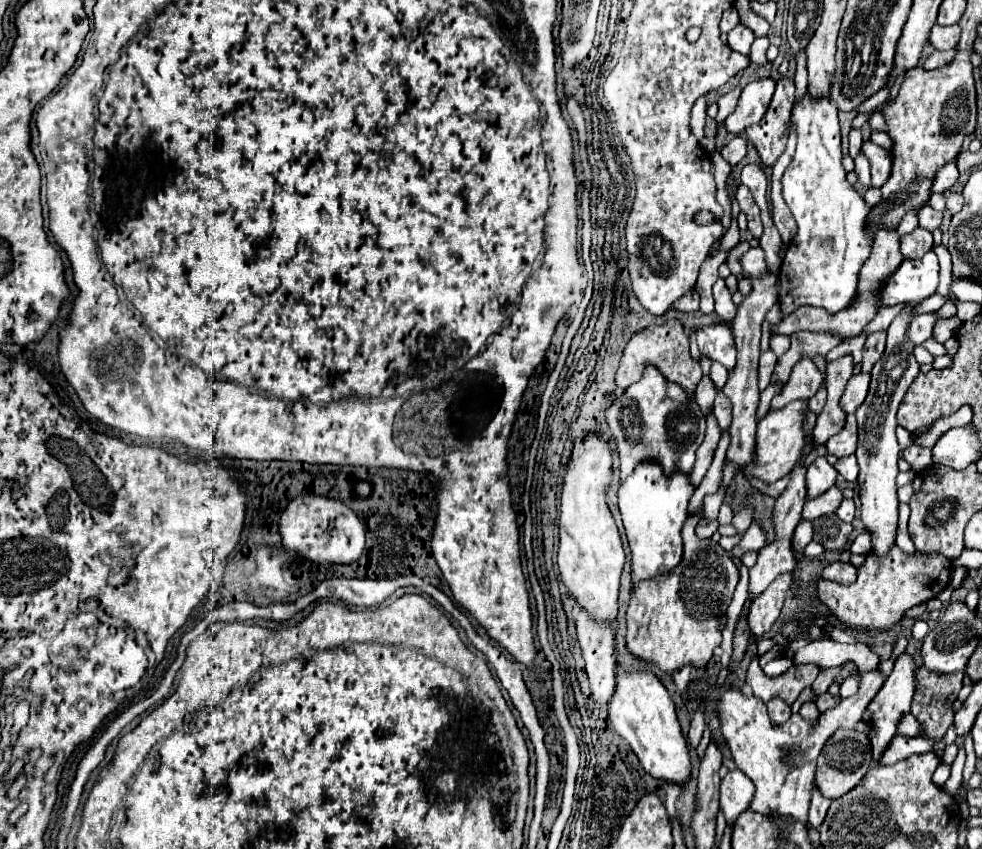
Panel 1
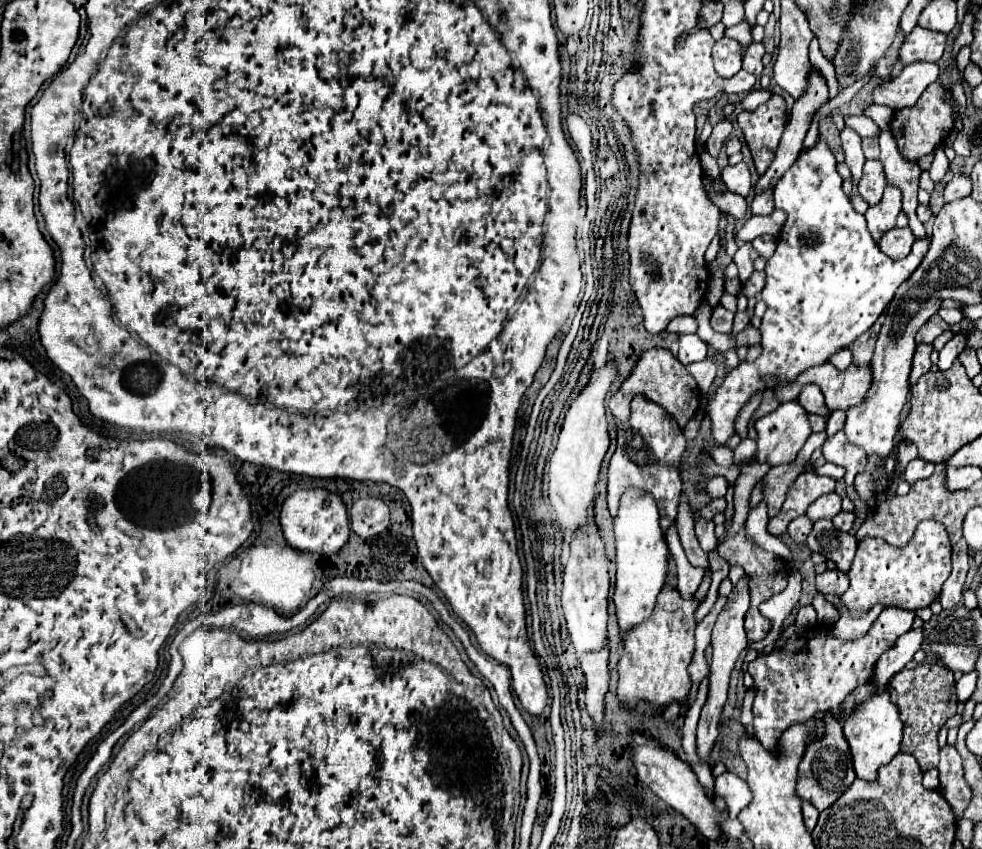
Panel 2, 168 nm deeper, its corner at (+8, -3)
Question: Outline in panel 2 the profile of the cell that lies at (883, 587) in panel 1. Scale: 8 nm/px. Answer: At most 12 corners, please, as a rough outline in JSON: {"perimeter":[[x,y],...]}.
{"perimeter":[[926,520],[910,546],[858,542],[840,596],[920,610],[950,574],[946,528]]}

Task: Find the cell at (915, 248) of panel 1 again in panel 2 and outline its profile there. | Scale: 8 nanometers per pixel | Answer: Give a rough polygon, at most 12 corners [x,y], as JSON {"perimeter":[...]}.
{"perimeter":[[892,228],[878,246],[892,260],[910,254],[910,228]]}

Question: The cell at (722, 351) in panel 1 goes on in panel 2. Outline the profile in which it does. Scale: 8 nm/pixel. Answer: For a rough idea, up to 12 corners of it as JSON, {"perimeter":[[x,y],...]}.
{"perimeter":[[682,334],[678,360],[686,366],[708,356],[698,334]]}

